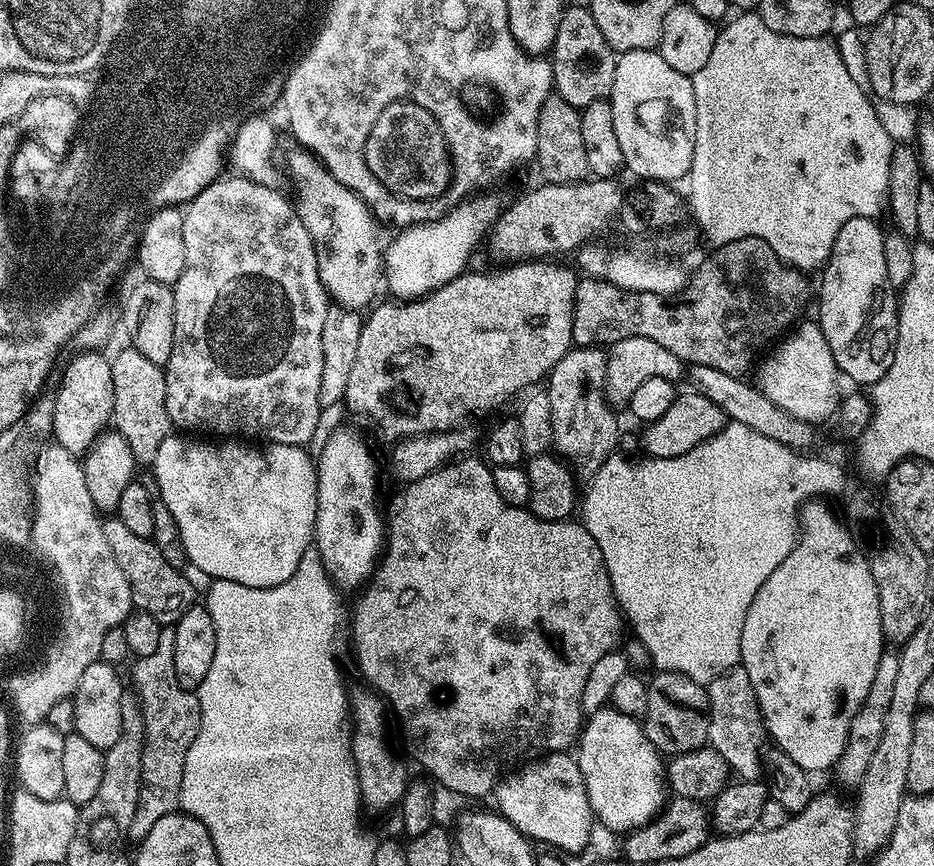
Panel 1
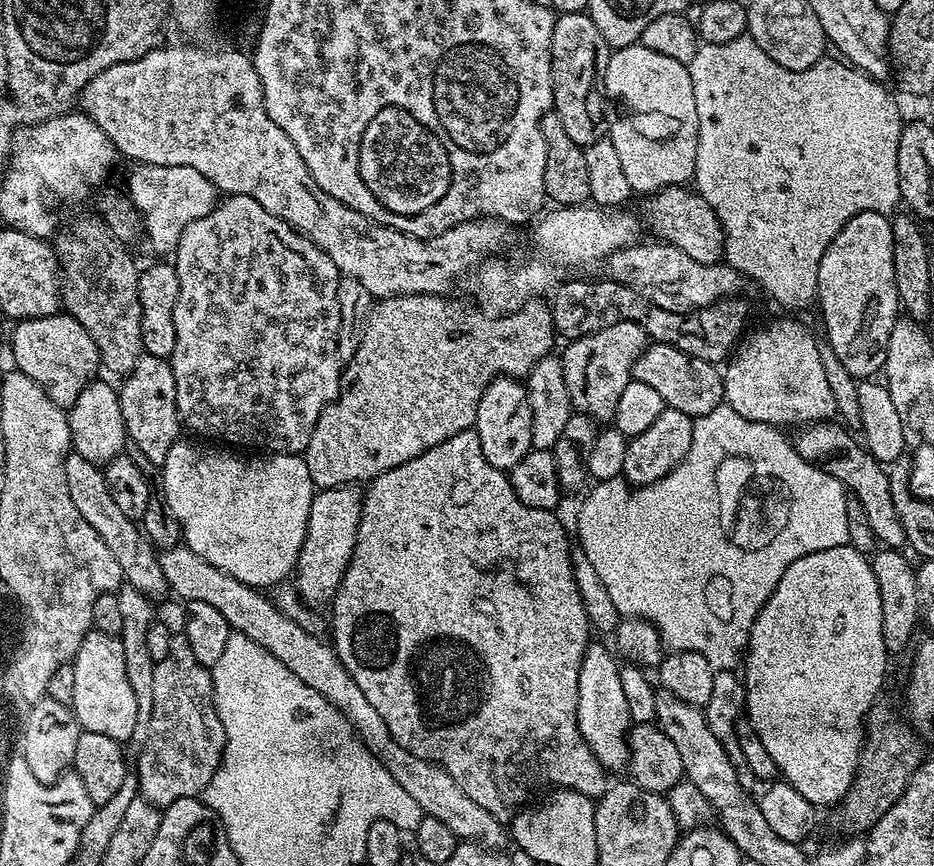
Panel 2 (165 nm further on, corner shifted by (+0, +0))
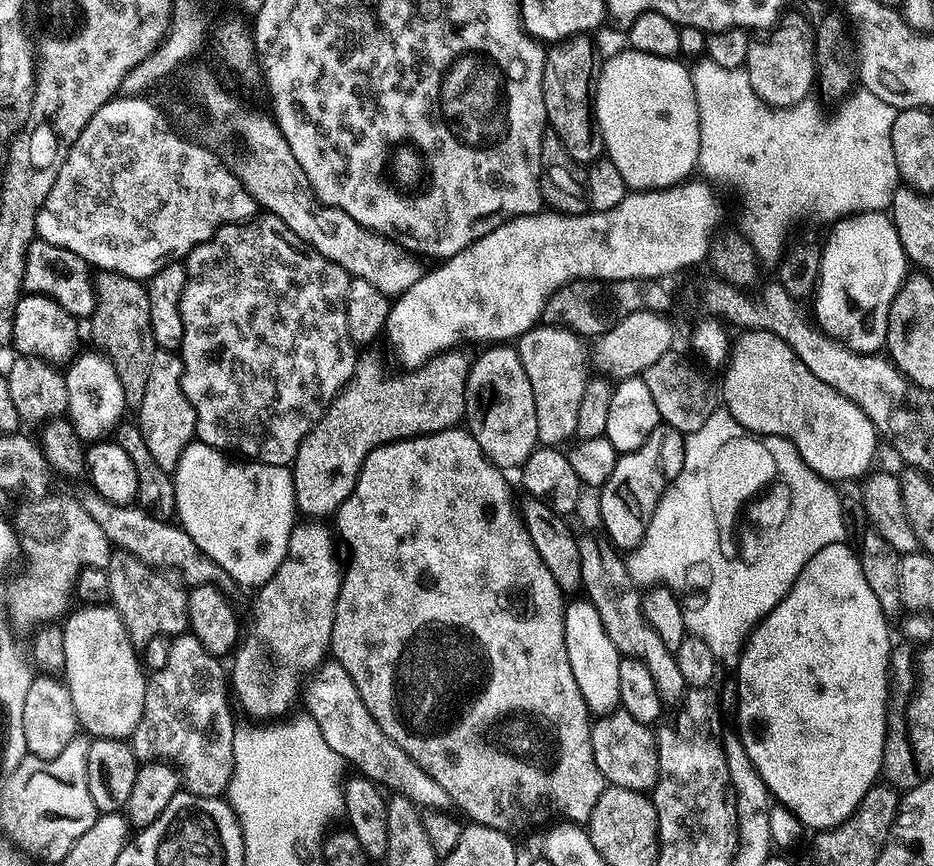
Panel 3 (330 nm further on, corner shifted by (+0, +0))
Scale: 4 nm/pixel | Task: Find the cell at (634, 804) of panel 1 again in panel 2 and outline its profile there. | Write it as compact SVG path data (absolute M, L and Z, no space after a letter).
M589 643L582 660L582 670L578 674L578 726L586 746L590 746L590 750L594 754L594 758L598 758L598 762L605 770L615 774L619 768L624 770L629 767L628 737L632 719L630 718L630 710L626 707L626 698L622 691L621 665L616 664L617 657L609 645L608 648L604 644Z

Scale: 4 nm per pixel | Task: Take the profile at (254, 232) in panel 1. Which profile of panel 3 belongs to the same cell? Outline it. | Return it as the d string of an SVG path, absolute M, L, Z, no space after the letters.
M260 214L238 224L224 224L206 242L192 248L186 257L186 267L188 281L180 303L184 333L178 355L184 364L182 390L186 398L190 398L190 406L194 406L196 415L195 439L221 450L240 448L239 455L252 462L291 465L292 459L298 454L302 438L306 438L306 434L310 434L312 427L324 417L324 411L332 405L334 397L344 391L345 384L356 369L358 346L352 341L346 318L346 290L350 279L348 272L302 242L302 238L298 238L298 234L294 234L286 222L271 214Z

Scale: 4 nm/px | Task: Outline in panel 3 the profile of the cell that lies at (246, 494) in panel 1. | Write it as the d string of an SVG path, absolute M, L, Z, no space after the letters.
M199 442L182 450L174 473L176 516L198 550L205 552L225 577L255 589L284 561L290 534L298 523L292 469L282 464L227 460L224 456L221 449Z

